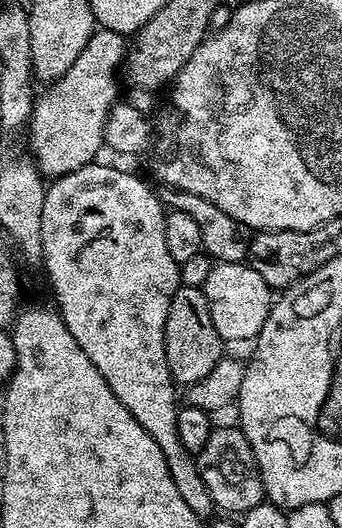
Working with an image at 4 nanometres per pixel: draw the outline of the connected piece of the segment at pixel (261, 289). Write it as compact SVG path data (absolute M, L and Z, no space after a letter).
M224 262L213 265L202 289L210 304L214 326L220 338L229 343L255 339L274 301L273 295L270 296L272 288L266 284L256 269L244 262Z

